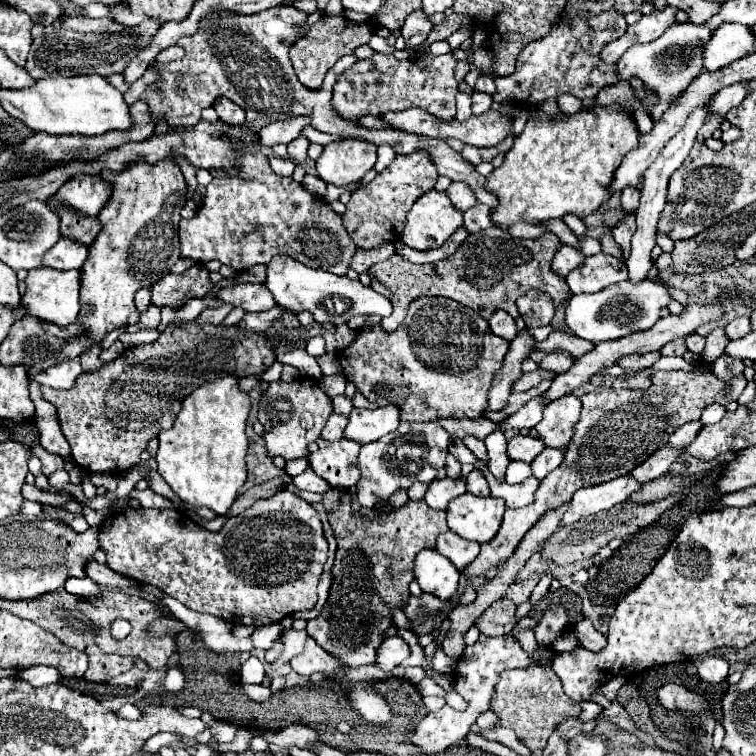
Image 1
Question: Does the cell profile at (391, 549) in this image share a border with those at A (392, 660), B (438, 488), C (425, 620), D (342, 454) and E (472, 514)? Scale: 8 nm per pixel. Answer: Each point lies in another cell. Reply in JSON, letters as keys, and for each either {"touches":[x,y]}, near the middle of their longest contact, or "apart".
{"A":{"touches":[377,651]},"B":{"touches":[432,507]},"C":{"touches":[407,602]},"D":{"touches":[338,487]},"E":{"touches":[446,521]}}

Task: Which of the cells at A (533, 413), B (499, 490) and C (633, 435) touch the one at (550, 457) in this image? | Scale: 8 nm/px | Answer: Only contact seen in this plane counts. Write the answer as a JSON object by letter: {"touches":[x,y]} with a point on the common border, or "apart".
{"A":"apart","B":{"touches":[536,478]},"C":{"touches":[554,469]}}

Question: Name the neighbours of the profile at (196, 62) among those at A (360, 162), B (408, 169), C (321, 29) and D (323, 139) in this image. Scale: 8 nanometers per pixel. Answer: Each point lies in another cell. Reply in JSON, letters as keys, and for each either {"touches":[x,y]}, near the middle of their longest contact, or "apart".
{"A":{"touches":[363,140]},"B":{"touches":[428,155]},"C":{"touches":[325,73]},"D":{"touches":[326,132]}}

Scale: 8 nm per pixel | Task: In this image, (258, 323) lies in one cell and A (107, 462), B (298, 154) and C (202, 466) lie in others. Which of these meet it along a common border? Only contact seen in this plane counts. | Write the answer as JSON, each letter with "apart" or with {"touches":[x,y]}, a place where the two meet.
{"A":{"touches":[249,329]},"B":"apart","C":"apart"}

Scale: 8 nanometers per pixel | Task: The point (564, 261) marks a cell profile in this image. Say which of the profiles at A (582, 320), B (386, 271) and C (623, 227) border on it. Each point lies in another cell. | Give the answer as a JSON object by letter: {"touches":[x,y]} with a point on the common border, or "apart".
{"A":"apart","B":{"touches":[550,265]},"C":"apart"}

